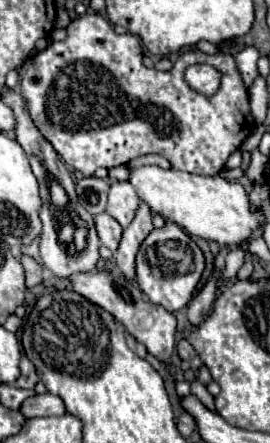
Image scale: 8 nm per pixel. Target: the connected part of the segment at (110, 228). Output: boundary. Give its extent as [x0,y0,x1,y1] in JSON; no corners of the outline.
[94,212,122,252]

